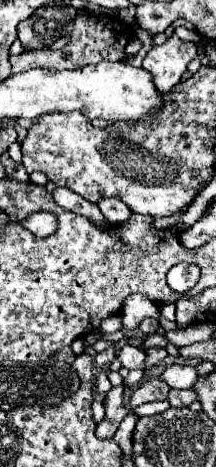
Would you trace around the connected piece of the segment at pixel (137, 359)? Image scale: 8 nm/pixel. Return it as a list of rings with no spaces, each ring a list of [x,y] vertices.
[[[124,344],[124,348],[118,352],[118,358],[122,362],[122,366],[126,366],[128,370],[146,370],[146,352],[142,348],[134,348],[130,344]]]

